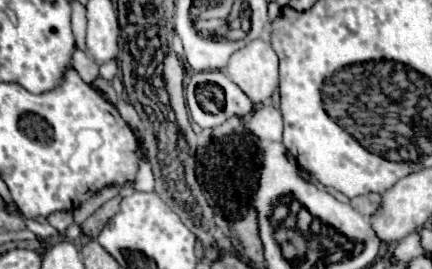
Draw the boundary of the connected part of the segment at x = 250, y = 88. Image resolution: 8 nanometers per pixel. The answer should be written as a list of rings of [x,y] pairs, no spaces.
[[[262,38],[234,52],[226,72],[254,104],[268,102],[278,88],[278,56]]]

